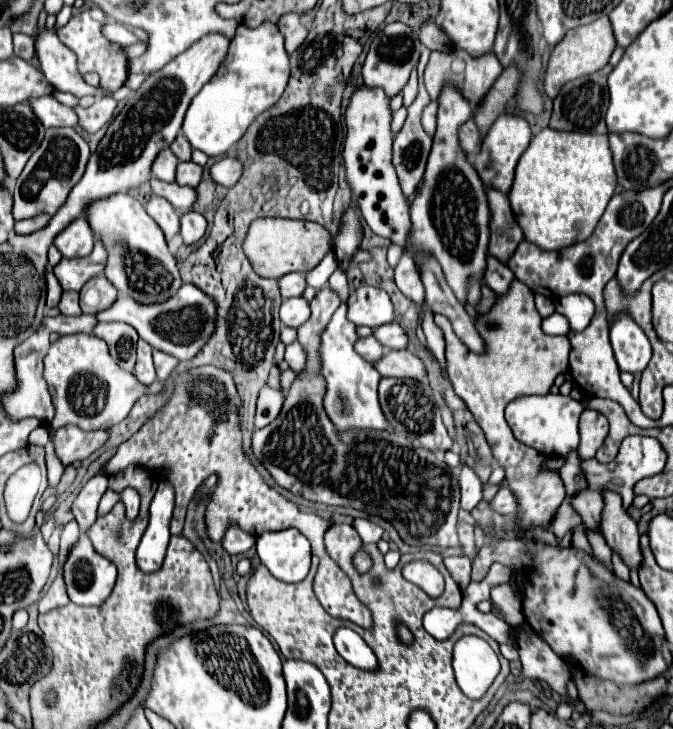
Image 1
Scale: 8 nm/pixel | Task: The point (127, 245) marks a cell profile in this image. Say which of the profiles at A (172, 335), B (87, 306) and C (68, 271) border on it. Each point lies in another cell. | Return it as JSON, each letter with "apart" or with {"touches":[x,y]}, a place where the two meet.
{"A":{"touches":[152,302]},"B":{"touches":[111,283]},"C":{"touches":[106,253]}}

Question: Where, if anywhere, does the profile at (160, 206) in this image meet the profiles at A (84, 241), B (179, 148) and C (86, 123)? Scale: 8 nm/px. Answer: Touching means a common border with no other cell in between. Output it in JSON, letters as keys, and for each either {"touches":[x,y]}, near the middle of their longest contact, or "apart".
{"A":"apart","B":"apart","C":"apart"}

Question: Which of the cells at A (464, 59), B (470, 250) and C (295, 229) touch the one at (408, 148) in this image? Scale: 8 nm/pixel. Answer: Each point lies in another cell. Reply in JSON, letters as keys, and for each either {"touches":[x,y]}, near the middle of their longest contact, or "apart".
{"A":{"touches":[427,93]},"B":{"touches":[427,157]},"C":"apart"}

